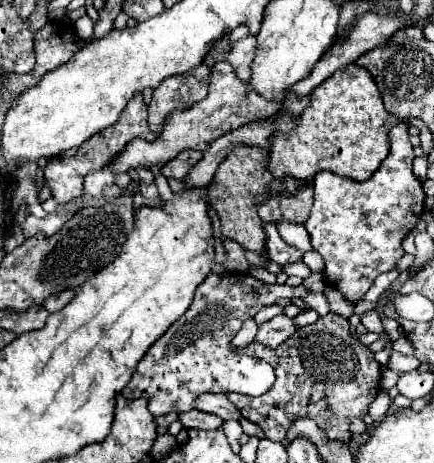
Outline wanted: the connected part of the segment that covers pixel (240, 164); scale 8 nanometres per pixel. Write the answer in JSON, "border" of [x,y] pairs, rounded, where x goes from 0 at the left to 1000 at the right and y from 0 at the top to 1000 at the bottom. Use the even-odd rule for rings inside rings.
{"border":[[[539,313],[530,330],[521,335],[521,348],[498,369],[493,391],[479,404],[484,443],[507,469],[512,482],[512,508],[525,516],[548,521],[562,538],[581,538],[608,551],[608,521],[613,508],[599,486],[599,469],[590,460],[590,430],[622,421],[622,417],[673,417],[687,400],[682,387],[636,387],[627,374],[608,361],[618,343],[618,330],[608,322],[581,317],[581,313]],[[608,395],[641,395],[641,400],[608,400]]]}

